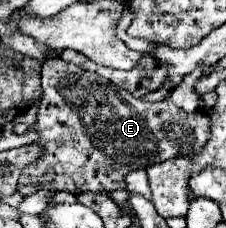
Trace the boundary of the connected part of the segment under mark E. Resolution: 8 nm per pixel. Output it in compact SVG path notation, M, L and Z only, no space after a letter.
M46 58L42 66L42 90L40 110L36 116L36 128L40 132L38 142L44 146L44 154L22 172L16 192L22 196L32 196L40 190L64 190L70 194L96 192L96 190L122 190L126 188L126 174L132 170L148 168L156 162L176 158L180 154L196 154L208 142L210 122L202 112L184 112L182 108L164 102L144 102L128 94L128 90L106 80L106 88L98 88L96 76L88 70L70 66L60 58Z

